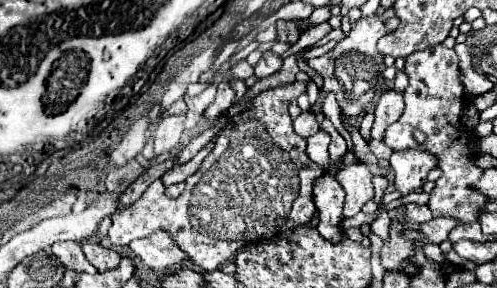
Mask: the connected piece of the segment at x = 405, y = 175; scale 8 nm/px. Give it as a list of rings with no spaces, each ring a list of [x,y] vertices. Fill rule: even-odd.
[[[400,150],[390,156],[390,166],[394,168],[394,186],[406,196],[424,186],[428,172],[438,166],[438,158],[428,150]]]

